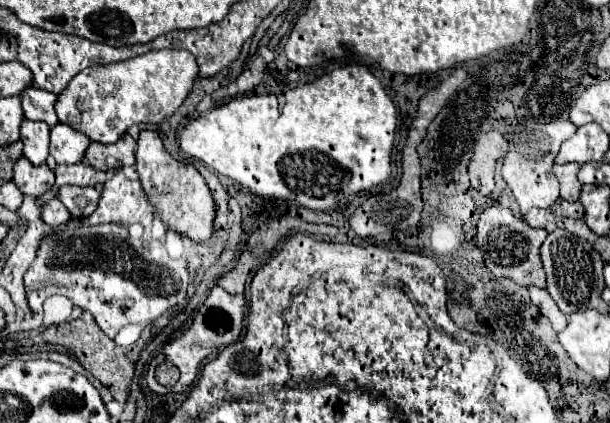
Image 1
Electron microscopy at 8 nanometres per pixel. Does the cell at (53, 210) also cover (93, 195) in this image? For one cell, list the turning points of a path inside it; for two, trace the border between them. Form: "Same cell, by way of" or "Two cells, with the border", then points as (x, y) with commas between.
Two cells, with the border (58, 197), (59, 200), (61, 200), (61, 202), (63, 202), (63, 204), (65, 205), (65, 208), (69, 210), (72, 217)

